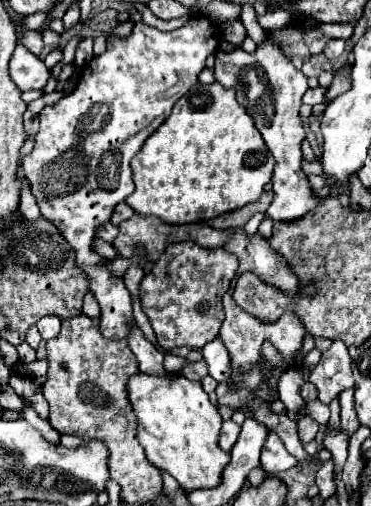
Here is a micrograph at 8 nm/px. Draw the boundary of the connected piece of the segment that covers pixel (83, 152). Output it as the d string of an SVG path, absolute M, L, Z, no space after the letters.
M193 17L187 25L169 33L157 31L139 21L133 25L131 35L127 35L125 39L109 35L107 51L103 55L93 57L91 63L83 67L79 87L75 87L75 91L63 97L57 105L45 107L39 115L41 129L35 139L35 147L23 159L25 177L31 183L41 215L47 217L51 223L55 223L61 235L77 249L77 267L89 275L91 293L101 305L99 331L107 339L119 339L119 341L127 339L129 325L135 323L135 317L131 309L131 295L123 279L111 277L105 259L91 249L91 243L95 239L97 229L109 223L115 205L119 201L125 201L133 191L129 161L139 153L145 139L153 131L157 131L157 127L167 119L175 101L183 97L197 83L197 75L205 67L205 59L217 49L217 43L219 43L219 29L213 27L213 23L207 17Z

